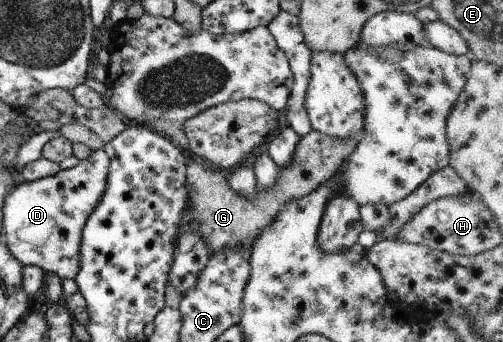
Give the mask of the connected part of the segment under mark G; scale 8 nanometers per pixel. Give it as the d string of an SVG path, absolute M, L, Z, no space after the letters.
M311 130L299 138L289 165L278 168L275 183L269 189L257 189L256 186L250 199L233 191L221 172L201 166L201 159L188 155L184 178L191 190L186 201L190 213L190 228L204 241L209 256L226 249L250 250L260 231L269 226L285 204L313 193L313 190L334 176L348 159L360 136L361 132L351 139L337 139Z

